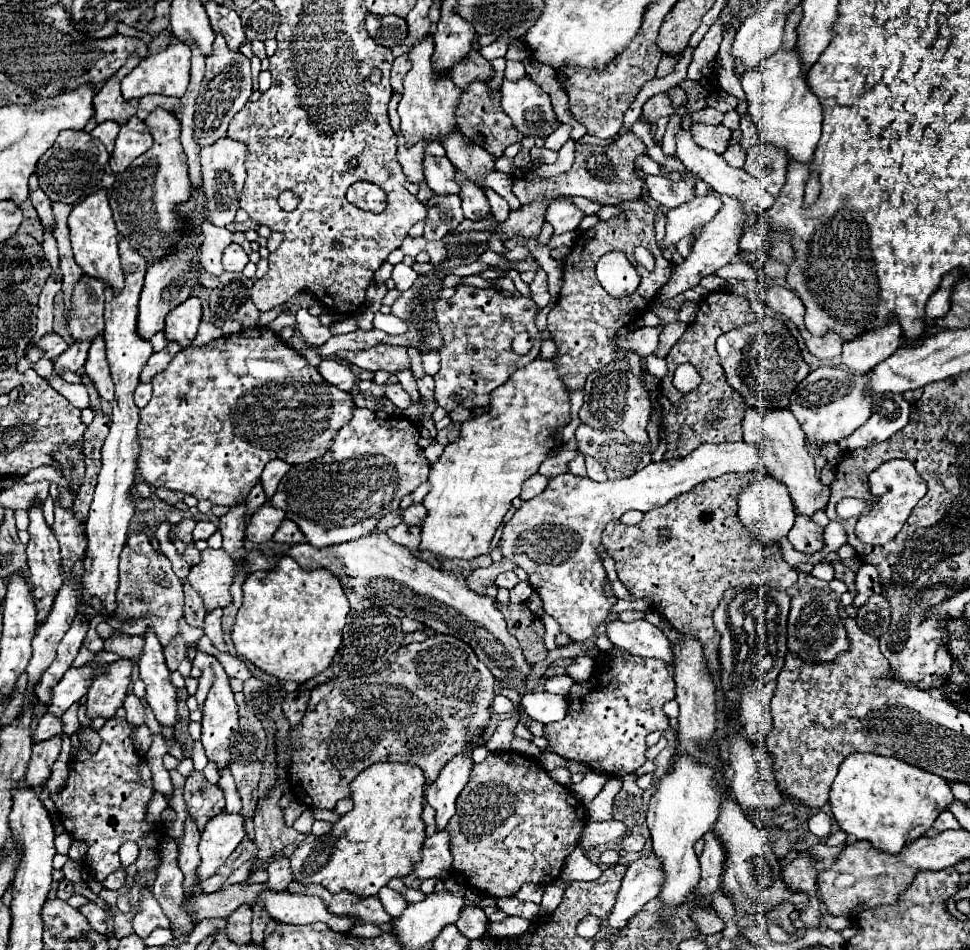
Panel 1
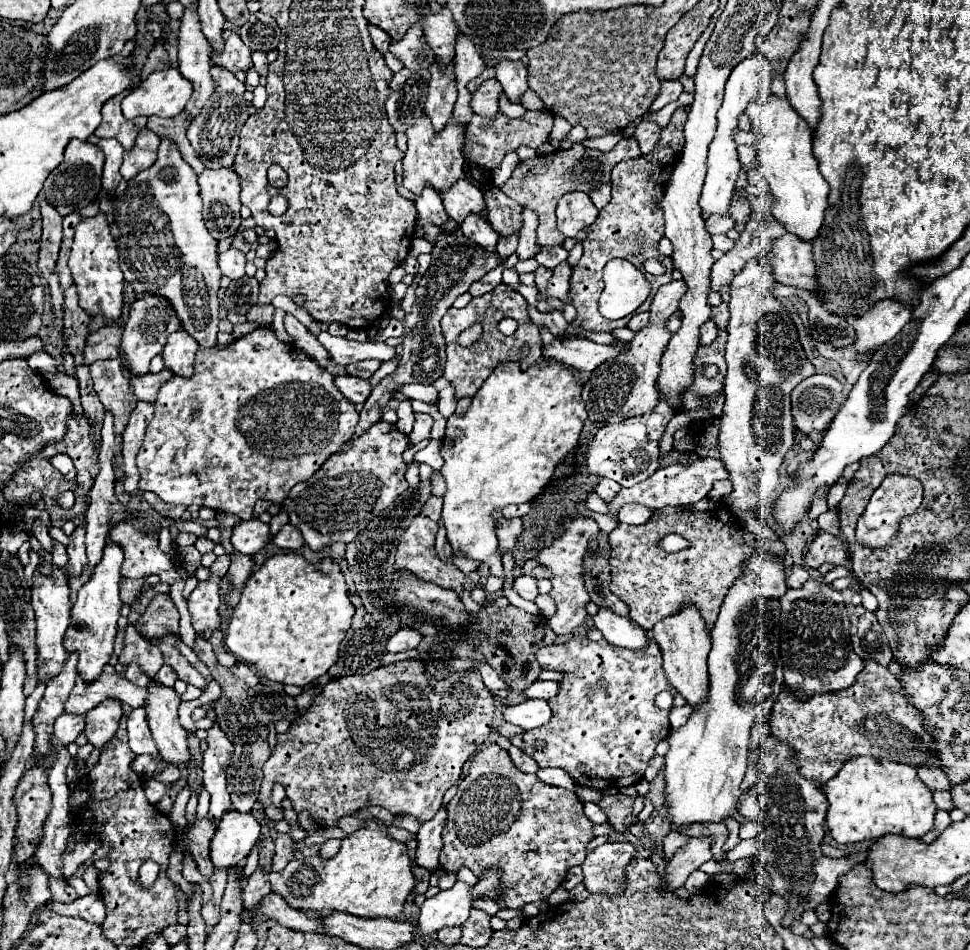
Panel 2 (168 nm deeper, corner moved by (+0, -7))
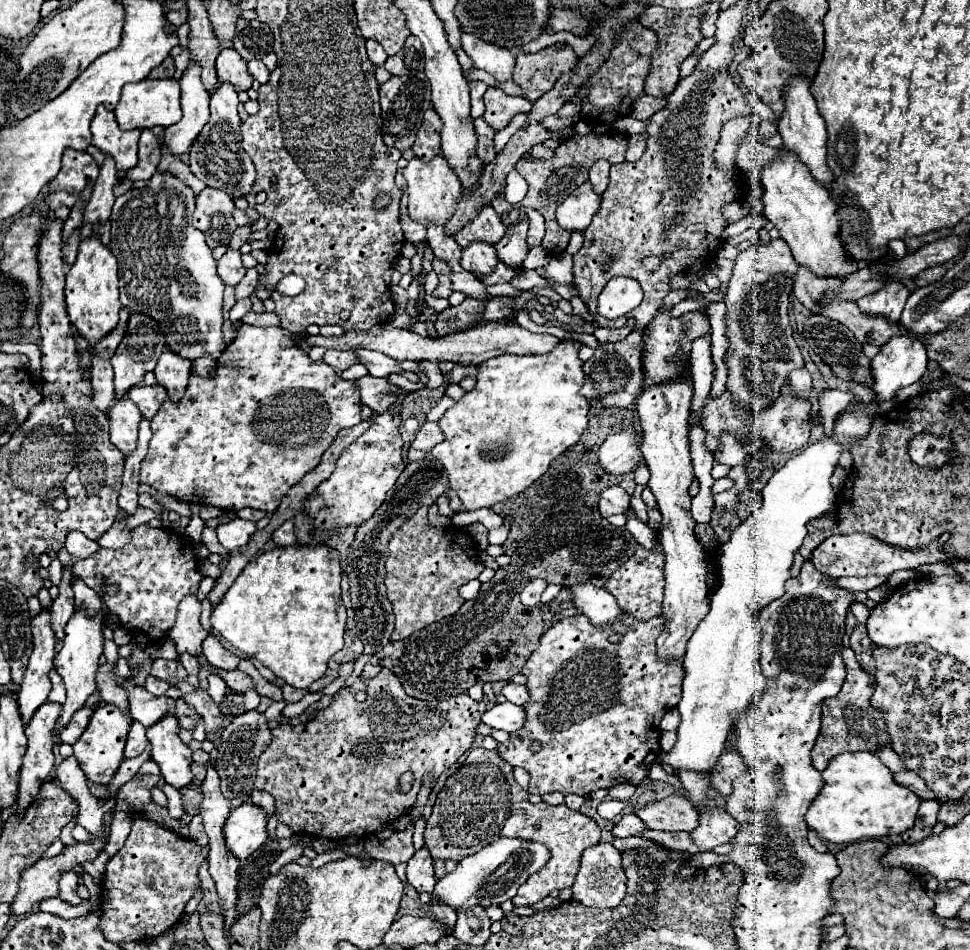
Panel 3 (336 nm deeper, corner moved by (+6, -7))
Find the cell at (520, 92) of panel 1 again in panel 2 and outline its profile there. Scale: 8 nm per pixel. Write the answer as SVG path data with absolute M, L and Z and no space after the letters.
M484 56L482 60L488 62L488 66L496 68L496 80L502 84L508 100L520 102L522 92L528 90L526 66L520 60L512 62L512 60L496 60L496 58L488 58L488 56Z

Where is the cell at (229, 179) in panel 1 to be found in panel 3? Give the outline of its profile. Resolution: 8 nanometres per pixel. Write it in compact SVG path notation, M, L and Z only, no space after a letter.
M204 188L196 196L196 210L192 224L204 232L210 248L228 246L232 232L238 228L234 218L234 200L228 192L216 188Z

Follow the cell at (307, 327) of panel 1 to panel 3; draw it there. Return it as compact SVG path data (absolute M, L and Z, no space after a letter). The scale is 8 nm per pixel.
M354 350L354 352L360 360L360 364L364 364L372 376L388 376L394 372L402 372L402 368L396 364L396 360L388 358L386 354L380 354L374 350Z

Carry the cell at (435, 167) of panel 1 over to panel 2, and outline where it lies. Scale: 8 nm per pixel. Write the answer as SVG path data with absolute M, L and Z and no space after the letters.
M462 178L462 182L456 182L450 190L446 190L446 194L440 194L440 196L442 196L442 202L444 202L448 216L454 222L462 224L468 214L478 214L488 220L482 190L472 186L464 178Z

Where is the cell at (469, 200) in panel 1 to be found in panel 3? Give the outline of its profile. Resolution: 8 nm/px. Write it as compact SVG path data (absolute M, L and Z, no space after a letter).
M470 242L466 248L462 248L462 260L460 264L476 274L478 278L482 274L488 274L494 270L498 258L496 258L496 250L494 246L488 246L488 242Z

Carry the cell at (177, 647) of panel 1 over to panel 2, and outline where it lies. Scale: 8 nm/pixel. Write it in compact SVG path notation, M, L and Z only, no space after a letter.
M162 666L160 672L158 672L152 680L158 682L160 686L168 686L168 688L172 688L174 682L176 682L176 674L174 674L174 670L170 670L170 666Z

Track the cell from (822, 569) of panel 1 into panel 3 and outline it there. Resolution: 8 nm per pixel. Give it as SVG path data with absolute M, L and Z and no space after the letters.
M842 576L836 580L836 584L844 590L850 592L868 592L876 586L882 586L886 582L886 576L864 576L864 578L850 578L850 576Z

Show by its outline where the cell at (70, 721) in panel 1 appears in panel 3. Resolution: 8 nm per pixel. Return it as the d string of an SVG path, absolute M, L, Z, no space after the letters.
M62 874L58 886L60 886L60 894L58 896L62 900L66 900L70 904L82 902L82 898L78 898L78 894L76 894L76 886L78 886L78 876L76 874Z

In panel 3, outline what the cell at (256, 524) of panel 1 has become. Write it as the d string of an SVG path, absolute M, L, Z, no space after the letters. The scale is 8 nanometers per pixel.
M234 518L226 524L220 524L216 528L218 532L218 540L226 550L236 550L242 548L250 542L252 534L256 532L256 524L250 520L242 520L242 518Z

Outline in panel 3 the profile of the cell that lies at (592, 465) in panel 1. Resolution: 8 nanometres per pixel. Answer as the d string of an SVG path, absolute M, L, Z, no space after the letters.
M608 486L600 494L598 510L604 518L608 518L612 514L622 514L628 504L630 504L630 496L622 486Z

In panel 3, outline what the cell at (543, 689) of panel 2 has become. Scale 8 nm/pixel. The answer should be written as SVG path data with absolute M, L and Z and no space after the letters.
M508 682L502 688L502 694L506 696L508 702L518 704L518 706L522 706L524 702L528 702L528 688L526 686L520 686L520 684L514 684L514 682Z

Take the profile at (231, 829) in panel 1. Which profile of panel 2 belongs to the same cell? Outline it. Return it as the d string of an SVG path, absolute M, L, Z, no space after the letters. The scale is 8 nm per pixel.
M228 812L214 838L212 838L212 862L216 868L232 868L246 860L254 844L260 840L260 820L252 814Z

